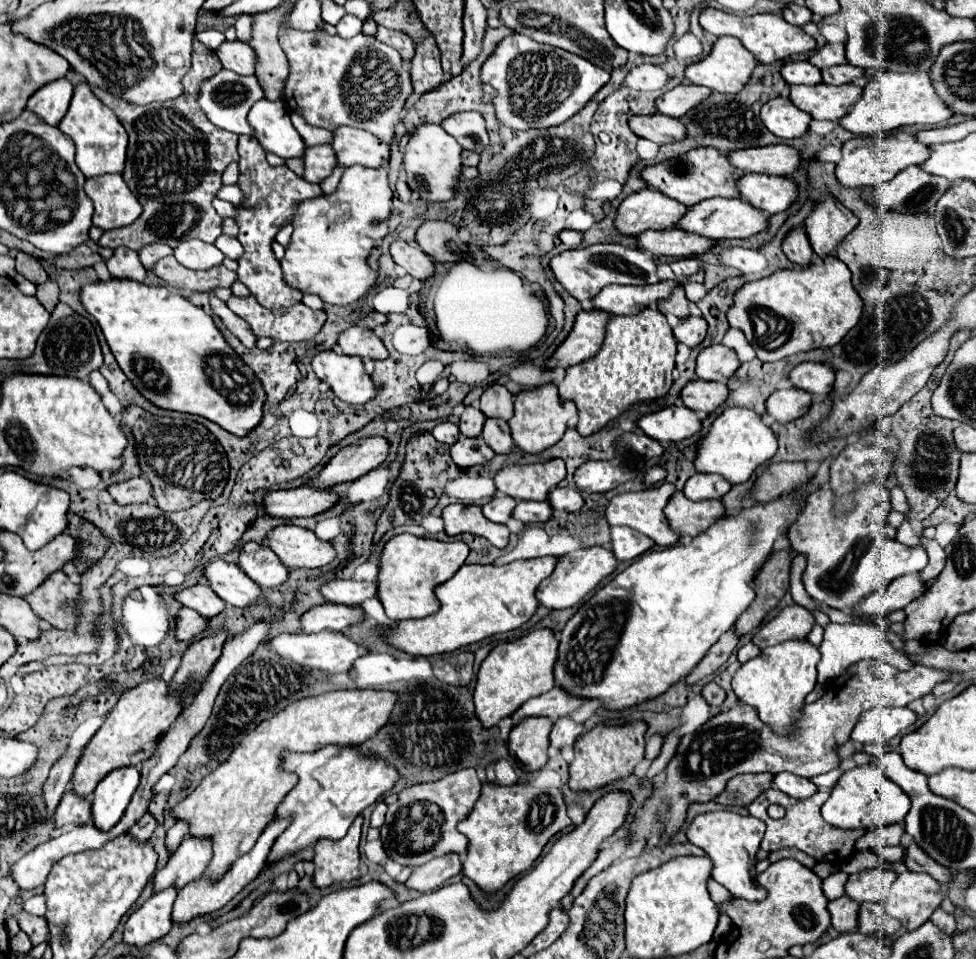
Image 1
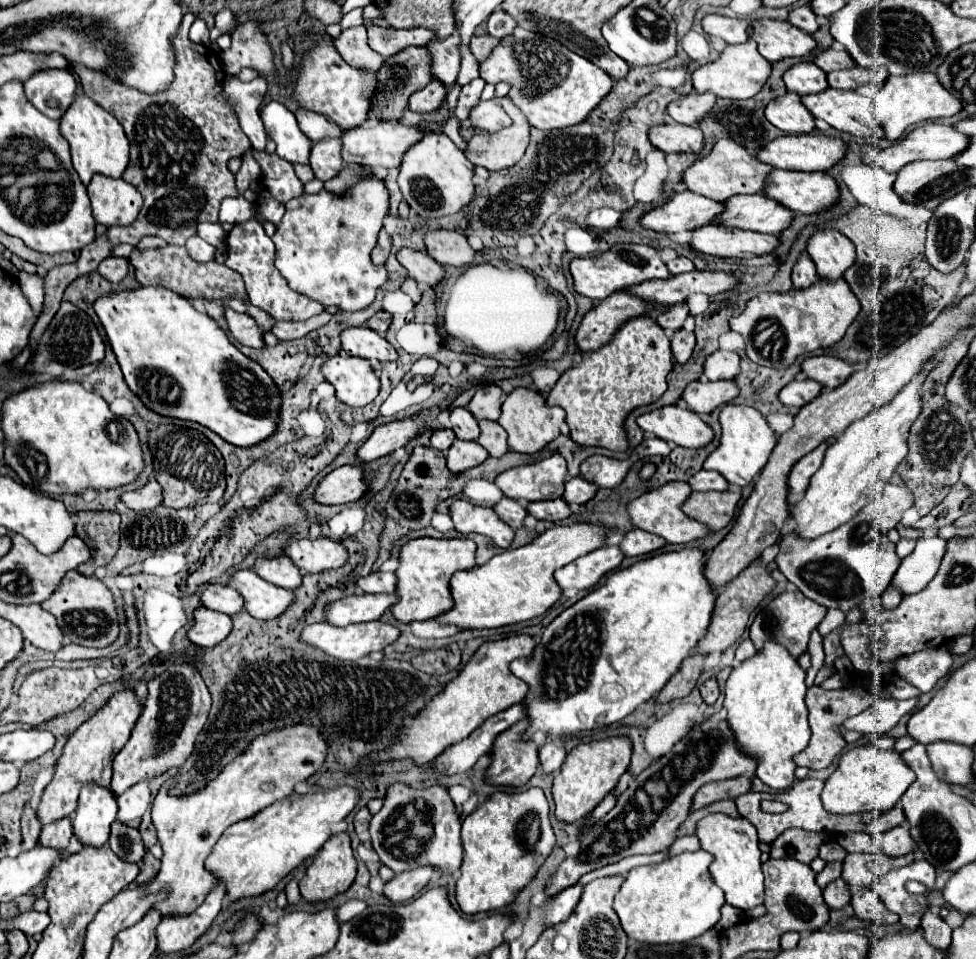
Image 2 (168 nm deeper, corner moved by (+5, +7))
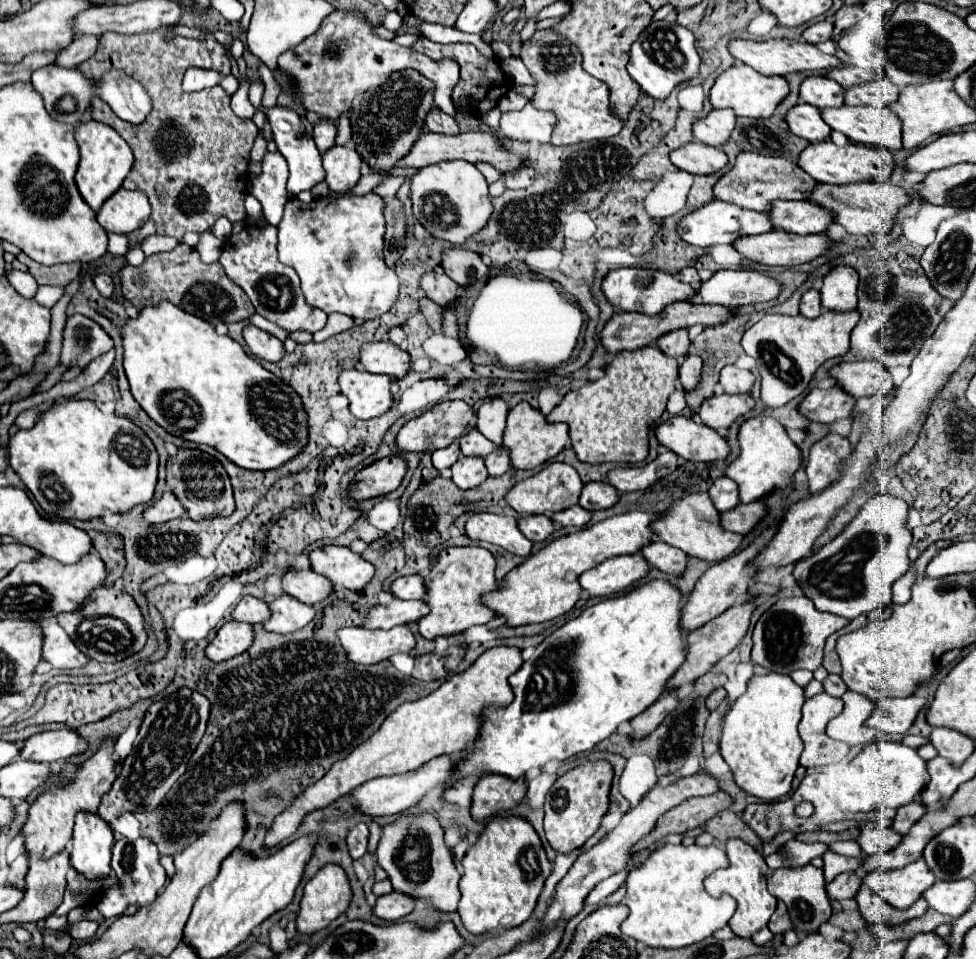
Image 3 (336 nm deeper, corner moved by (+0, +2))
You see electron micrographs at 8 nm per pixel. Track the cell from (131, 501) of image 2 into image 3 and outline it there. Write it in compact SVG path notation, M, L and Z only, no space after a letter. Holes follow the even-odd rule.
M165 492L161 496L161 500L157 500L155 504L145 508L143 516L151 524L163 524L163 522L169 522L169 520L185 516L185 510L183 510L183 504L175 498L175 494Z

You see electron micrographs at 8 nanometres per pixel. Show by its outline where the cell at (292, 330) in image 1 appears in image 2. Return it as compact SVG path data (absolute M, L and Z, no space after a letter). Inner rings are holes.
M324 311L318 317L310 317L310 321L278 321L274 323L274 327L270 329L270 333L274 333L280 341L290 341L290 339L300 339L306 333L326 325L330 321L330 313Z

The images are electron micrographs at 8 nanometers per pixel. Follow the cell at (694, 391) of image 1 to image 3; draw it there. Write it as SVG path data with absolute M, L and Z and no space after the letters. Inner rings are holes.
M735 394L735 396L713 396L701 404L699 416L703 424L713 430L727 430L739 416L747 414L755 406L755 400L749 394Z

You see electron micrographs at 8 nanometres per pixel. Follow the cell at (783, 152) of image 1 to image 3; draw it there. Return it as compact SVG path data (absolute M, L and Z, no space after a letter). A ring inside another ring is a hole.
M815 142L809 144L797 162L807 174L811 174L821 184L853 184L853 182L887 182L895 170L893 154L885 148L869 148L863 144L835 146L833 142Z

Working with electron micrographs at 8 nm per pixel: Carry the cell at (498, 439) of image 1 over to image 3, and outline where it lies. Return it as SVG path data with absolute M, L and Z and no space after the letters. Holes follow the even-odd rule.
M499 446L493 454L489 454L485 458L485 468L487 468L487 472L489 472L491 478L497 478L497 476L509 472L511 470L511 460L509 460L507 450L503 446Z

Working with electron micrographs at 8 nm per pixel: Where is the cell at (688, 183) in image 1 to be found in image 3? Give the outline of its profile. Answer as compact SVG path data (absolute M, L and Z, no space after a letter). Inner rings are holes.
M743 152L737 156L735 166L715 184L715 198L741 208L769 212L775 200L807 200L815 186L817 182L803 168L783 156L759 156Z

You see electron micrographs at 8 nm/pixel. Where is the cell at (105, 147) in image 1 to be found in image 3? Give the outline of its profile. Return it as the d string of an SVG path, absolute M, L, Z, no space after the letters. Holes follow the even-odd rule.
M95 120L79 124L77 130L75 130L75 138L77 138L77 144L79 144L79 154L81 154L79 168L77 168L77 174L75 174L75 182L77 182L77 188L81 192L81 198L95 212L99 212L103 202L121 188L125 176L131 170L133 154L131 154L131 148L127 146L127 142L115 130L111 130L111 126L95 122Z

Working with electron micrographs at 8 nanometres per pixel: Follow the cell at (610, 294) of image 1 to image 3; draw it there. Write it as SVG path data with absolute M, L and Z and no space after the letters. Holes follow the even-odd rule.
M719 270L709 280L701 282L701 288L691 302L737 308L773 300L781 294L781 288L779 280L755 270Z

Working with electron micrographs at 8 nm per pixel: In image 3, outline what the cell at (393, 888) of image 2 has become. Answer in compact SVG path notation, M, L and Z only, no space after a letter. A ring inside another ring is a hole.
M391 892L391 894L385 894L385 896L379 896L375 906L373 906L373 914L381 920L387 920L387 922L395 922L403 916L407 916L413 908L415 908L415 898L407 896L407 894L401 894L401 892Z

